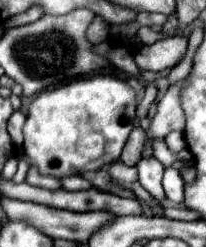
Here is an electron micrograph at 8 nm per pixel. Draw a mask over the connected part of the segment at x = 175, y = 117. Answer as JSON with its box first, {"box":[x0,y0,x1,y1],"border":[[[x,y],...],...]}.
{"box":[141,80,185,158],"border":[[[183,80],[167,90],[167,94],[157,102],[157,112],[151,118],[149,128],[145,130],[145,146],[141,150],[141,158],[153,156],[153,140],[165,138],[169,132],[181,132],[185,128],[185,116],[179,106],[179,92],[183,88]]]}

